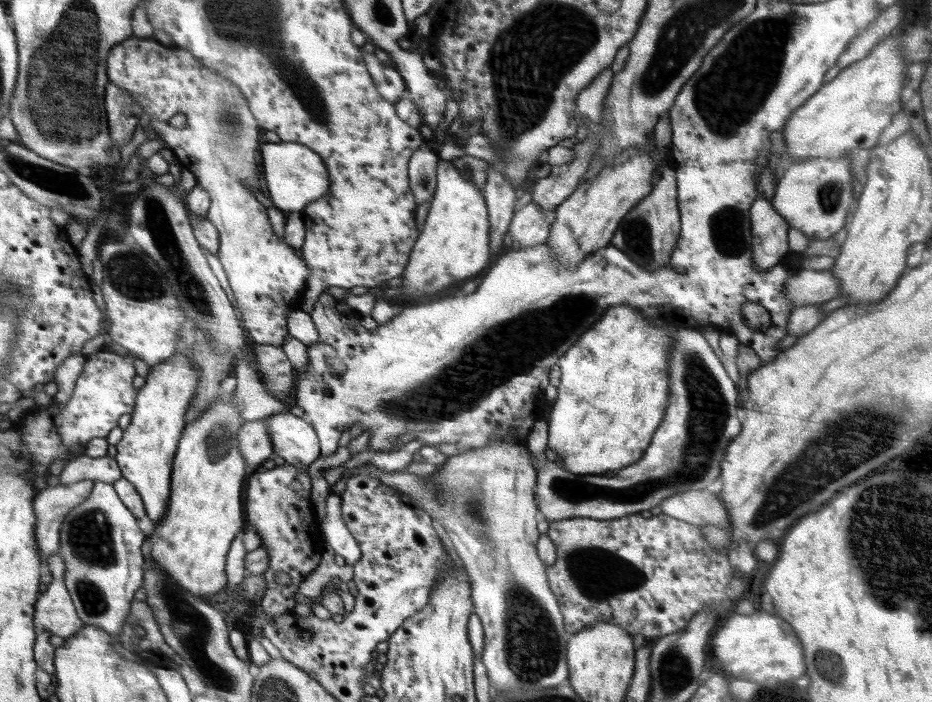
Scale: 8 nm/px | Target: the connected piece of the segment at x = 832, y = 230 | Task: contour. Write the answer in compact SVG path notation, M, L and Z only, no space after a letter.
M849 156L843 158L814 157L794 162L777 182L775 196L771 198L773 209L784 218L789 228L798 228L812 241L830 239L845 225L846 213L852 206L851 164Z

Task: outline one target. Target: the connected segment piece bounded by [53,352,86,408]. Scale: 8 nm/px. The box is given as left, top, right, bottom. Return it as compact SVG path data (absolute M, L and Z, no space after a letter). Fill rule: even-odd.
M75 352L67 356L54 369L53 381L58 385L58 390L53 398L53 403L64 408L66 402L72 396L76 379L83 371L86 355L81 352Z

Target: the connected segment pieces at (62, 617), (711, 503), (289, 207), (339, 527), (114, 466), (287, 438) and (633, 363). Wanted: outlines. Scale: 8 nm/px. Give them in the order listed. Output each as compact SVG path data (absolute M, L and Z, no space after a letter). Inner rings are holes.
M57 552L46 560L52 582L47 585L42 598L37 598L34 607L33 623L35 633L51 632L57 641L73 637L80 630L83 622L73 605L67 591L64 577L65 564L61 554Z
M696 490L673 494L659 504L662 513L698 526L718 526L730 530L725 504L719 494Z
M267 142L262 145L263 178L268 183L273 206L283 212L301 211L320 197L326 196L333 185L328 167L317 151L298 142Z
M330 493L326 499L326 515L322 520L322 531L335 554L344 557L346 563L353 565L361 557L360 543L349 531L342 516L342 498Z
M84 454L69 460L59 475L59 484L74 484L84 479L113 483L121 477L121 470L115 458L106 455L94 459Z
M291 413L276 414L265 420L274 449L272 458L280 456L288 465L307 471L321 456L320 439L313 424Z
M622 304L611 306L604 316L590 329L588 329L578 340L566 351L557 362L561 368L561 383L557 387L558 398L553 404L548 424L547 446L558 457L562 458L562 468L572 473L587 473L592 475L604 475L609 471L620 470L626 466L638 463L644 455L644 450L648 448L655 431L664 419L664 412L668 408L668 396L670 396L669 384L669 350L673 347L673 338L678 332L674 326L669 325L668 329L660 329L650 325L650 318L643 316L638 308Z

